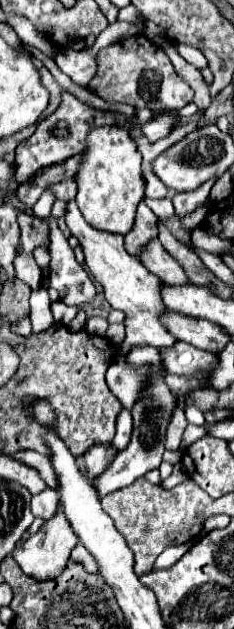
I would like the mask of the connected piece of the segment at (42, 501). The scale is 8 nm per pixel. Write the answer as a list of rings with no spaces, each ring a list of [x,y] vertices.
[[[44,489],[42,493],[38,493],[38,495],[32,497],[32,513],[34,513],[36,517],[50,519],[50,517],[54,515],[56,507],[58,507],[58,501],[60,501],[58,491],[54,491],[54,489]]]

